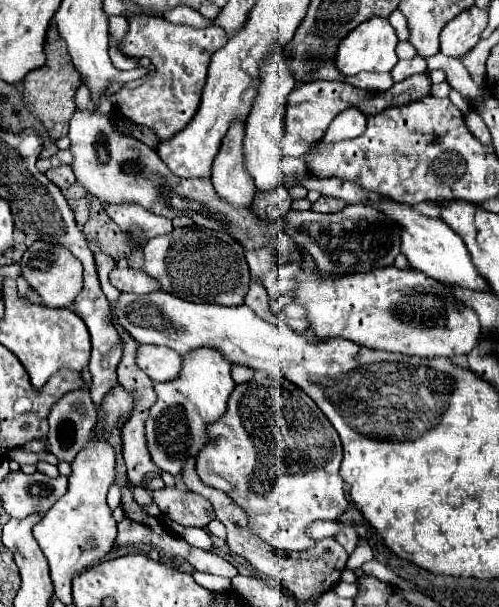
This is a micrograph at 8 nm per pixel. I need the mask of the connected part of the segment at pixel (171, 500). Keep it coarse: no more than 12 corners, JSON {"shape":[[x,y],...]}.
{"shape":[[178,488],[156,490],[152,498],[168,518],[204,528],[216,518],[200,494]]}

